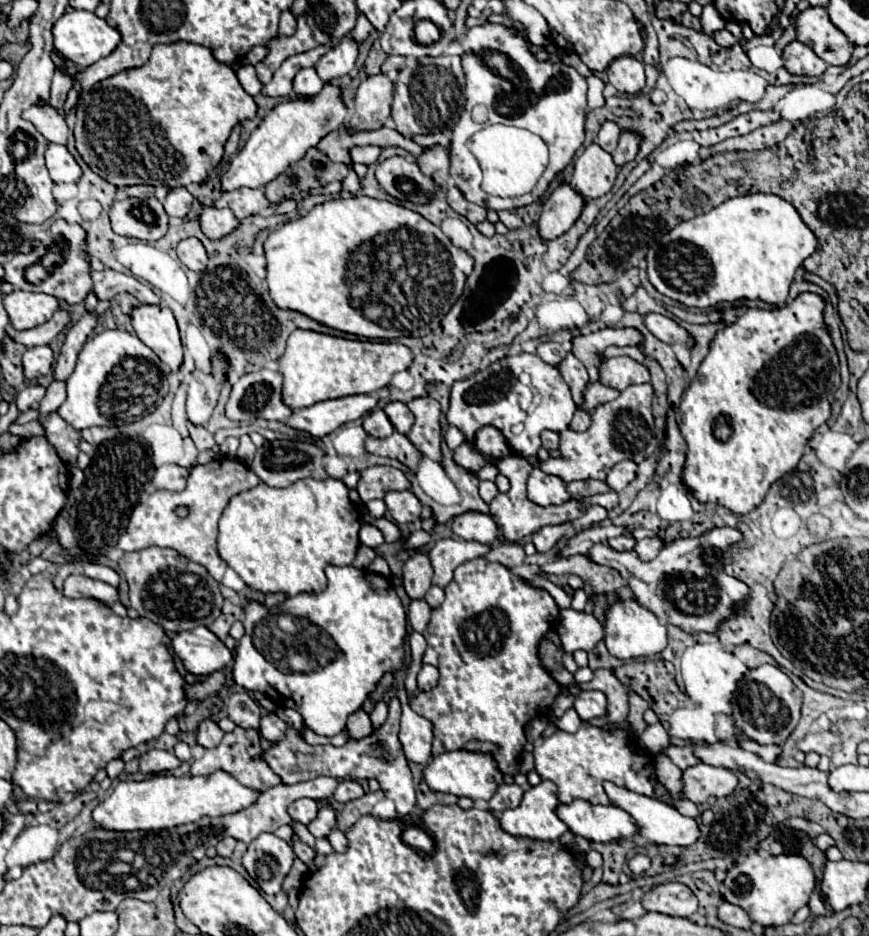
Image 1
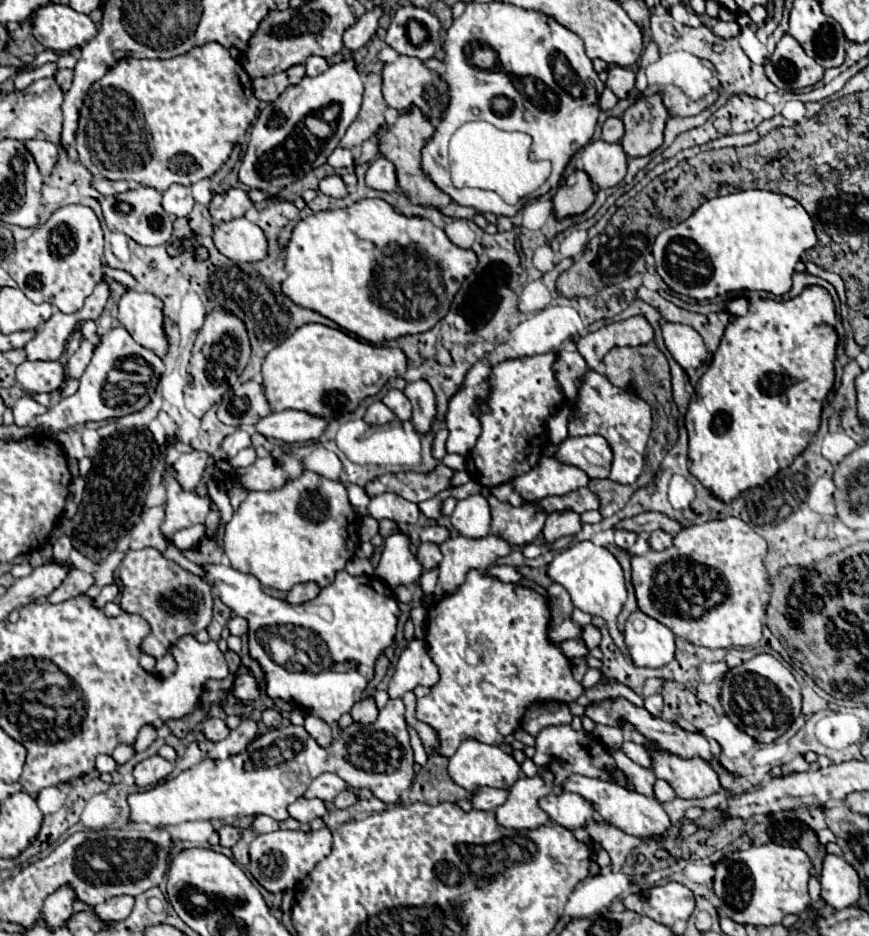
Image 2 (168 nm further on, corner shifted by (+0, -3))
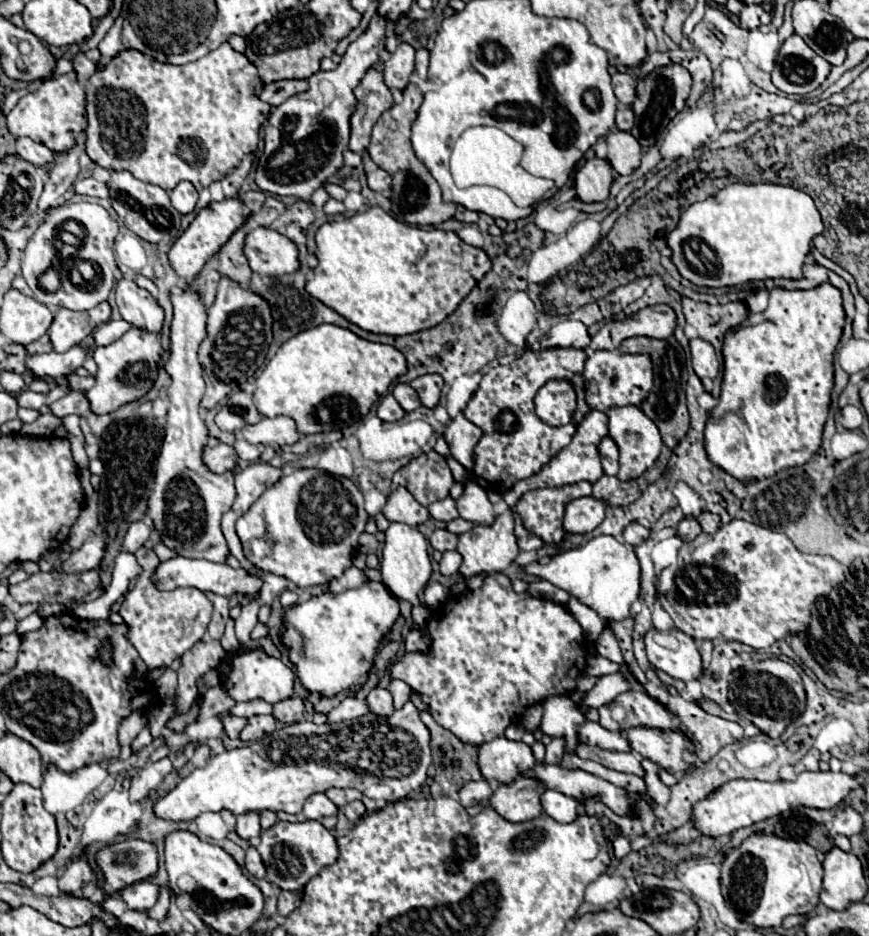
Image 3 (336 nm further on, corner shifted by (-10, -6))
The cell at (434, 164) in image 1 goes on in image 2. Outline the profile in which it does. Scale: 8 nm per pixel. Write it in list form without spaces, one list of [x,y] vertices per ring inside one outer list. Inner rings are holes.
[[[411,105],[407,111],[399,113],[397,121],[393,125],[383,125],[377,133],[379,139],[379,153],[395,163],[395,171],[397,171],[397,183],[401,187],[401,191],[407,195],[407,199],[415,205],[427,205],[427,207],[435,207],[435,209],[443,209],[449,205],[449,195],[445,195],[441,189],[433,187],[433,183],[429,183],[429,179],[425,179],[423,171],[421,171],[421,147],[425,145],[425,139],[429,139],[429,135],[433,135],[435,127],[429,123],[429,119],[421,113],[419,107]]]

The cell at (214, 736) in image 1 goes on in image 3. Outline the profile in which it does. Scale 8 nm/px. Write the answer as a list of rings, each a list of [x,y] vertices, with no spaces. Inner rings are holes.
[[[223,714],[223,716],[221,716],[221,722],[223,722],[225,734],[227,734],[229,738],[239,738],[241,730],[243,730],[245,724],[247,724],[247,718],[237,718],[237,716],[231,716],[231,714]]]

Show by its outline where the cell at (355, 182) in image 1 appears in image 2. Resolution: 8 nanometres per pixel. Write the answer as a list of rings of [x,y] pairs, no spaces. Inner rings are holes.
[[[333,175],[333,177],[325,177],[319,181],[319,191],[329,195],[329,197],[347,197],[345,191],[345,183],[341,181],[341,177]]]

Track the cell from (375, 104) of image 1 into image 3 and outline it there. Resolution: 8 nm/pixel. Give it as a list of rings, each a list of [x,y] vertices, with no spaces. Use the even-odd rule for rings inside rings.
[[[371,68],[355,88],[355,96],[359,100],[359,108],[351,116],[349,148],[353,152],[363,152],[369,146],[375,122],[379,120],[383,110],[389,110],[393,106],[393,96],[383,82],[383,74],[375,68]]]

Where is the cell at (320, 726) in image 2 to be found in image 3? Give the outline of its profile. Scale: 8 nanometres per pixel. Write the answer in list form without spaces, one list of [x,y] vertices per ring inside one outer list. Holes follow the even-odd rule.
[[[345,698],[337,708],[333,708],[329,714],[327,714],[327,722],[345,722],[345,720],[353,720],[353,718],[359,718],[363,714],[367,714],[369,708],[365,704],[365,700],[359,700],[359,698]]]

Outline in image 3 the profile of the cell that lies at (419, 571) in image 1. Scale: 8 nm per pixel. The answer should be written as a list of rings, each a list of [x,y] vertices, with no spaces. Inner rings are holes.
[[[435,530],[433,536],[429,538],[429,544],[433,546],[433,550],[439,552],[447,552],[447,550],[455,550],[457,546],[457,536],[447,532],[447,530]]]

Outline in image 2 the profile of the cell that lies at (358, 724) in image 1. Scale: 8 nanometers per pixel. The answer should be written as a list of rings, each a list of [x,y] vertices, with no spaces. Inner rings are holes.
[[[365,697],[359,703],[355,703],[349,713],[351,713],[353,721],[357,721],[357,723],[373,723],[373,719],[377,719],[377,715],[379,715],[379,709],[377,709],[373,697]]]

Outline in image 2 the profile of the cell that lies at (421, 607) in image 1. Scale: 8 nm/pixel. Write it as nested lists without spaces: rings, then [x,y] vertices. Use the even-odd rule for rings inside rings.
[[[439,567],[427,569],[427,571],[421,575],[421,587],[423,587],[423,593],[425,593],[425,595],[433,593],[435,583],[437,583],[437,575],[439,575]]]

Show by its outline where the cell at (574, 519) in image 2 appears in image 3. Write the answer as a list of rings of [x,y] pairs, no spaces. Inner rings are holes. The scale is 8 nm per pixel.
[[[577,498],[573,500],[563,518],[563,528],[569,534],[589,534],[605,518],[605,502],[595,498]]]

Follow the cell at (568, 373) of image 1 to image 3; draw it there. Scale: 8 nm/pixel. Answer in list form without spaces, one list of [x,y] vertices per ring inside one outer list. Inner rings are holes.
[[[613,406],[611,410],[607,410],[607,416],[609,416],[609,436],[615,440],[615,444],[619,448],[619,474],[617,474],[617,478],[621,482],[635,480],[655,464],[655,460],[663,448],[659,430],[651,422],[651,418],[647,418],[637,406]]]

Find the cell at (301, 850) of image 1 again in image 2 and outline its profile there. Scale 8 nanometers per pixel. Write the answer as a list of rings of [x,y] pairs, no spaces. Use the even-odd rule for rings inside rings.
[[[389,699],[387,705],[379,711],[379,717],[369,723],[351,723],[345,729],[339,729],[337,725],[333,727],[333,741],[327,747],[317,745],[313,737],[305,731],[305,727],[297,725],[287,725],[287,727],[277,727],[261,737],[255,737],[245,751],[227,757],[225,761],[215,761],[215,759],[203,759],[195,767],[183,771],[181,775],[167,779],[159,785],[155,785],[149,791],[129,795],[129,807],[131,807],[131,821],[135,823],[149,823],[153,827],[159,825],[179,825],[185,821],[197,821],[197,819],[235,819],[235,817],[247,817],[247,815],[269,815],[275,821],[287,819],[287,805],[299,799],[309,783],[321,775],[321,773],[335,773],[343,781],[347,781],[353,789],[369,789],[377,799],[383,803],[397,803],[399,793],[409,789],[413,781],[413,749],[409,743],[409,731],[405,723],[405,705],[401,699]]]

